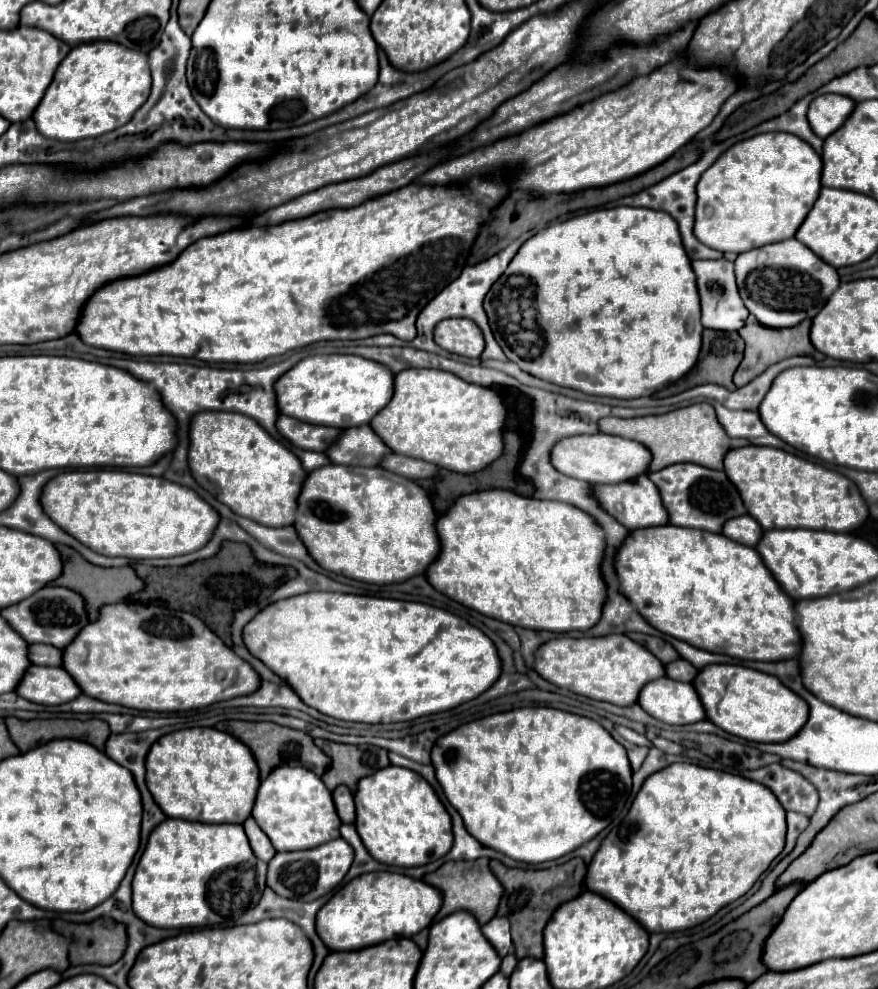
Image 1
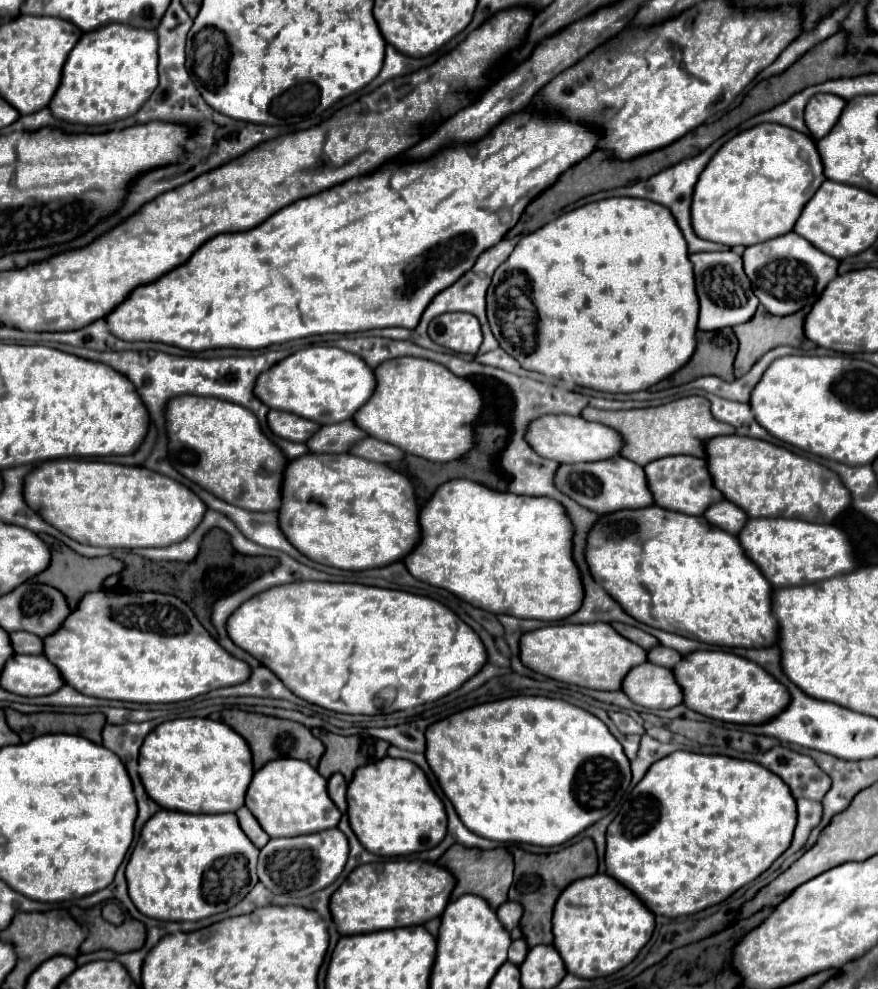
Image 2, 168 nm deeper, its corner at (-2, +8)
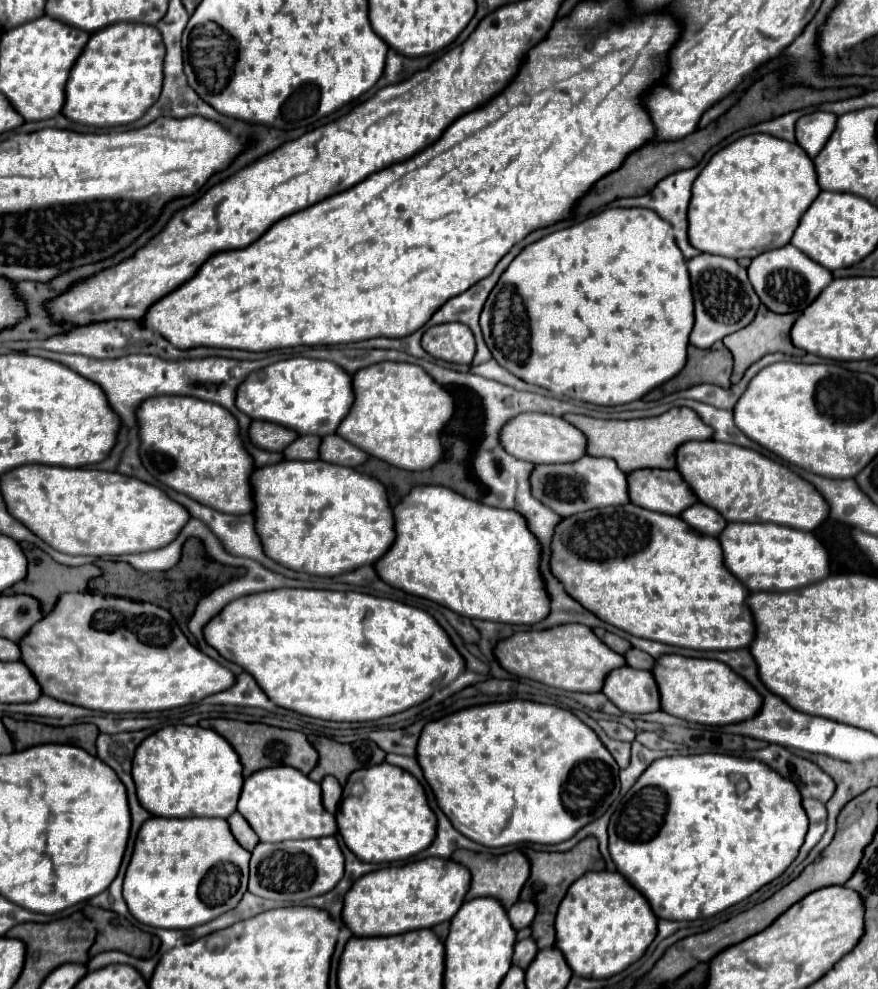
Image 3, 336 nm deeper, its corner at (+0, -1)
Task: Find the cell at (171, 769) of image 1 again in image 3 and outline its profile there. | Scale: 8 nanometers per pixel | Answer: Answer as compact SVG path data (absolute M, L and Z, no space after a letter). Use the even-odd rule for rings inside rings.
M174 725L146 737L132 761L140 805L160 817L224 817L236 811L242 791L242 765L232 745L212 729Z

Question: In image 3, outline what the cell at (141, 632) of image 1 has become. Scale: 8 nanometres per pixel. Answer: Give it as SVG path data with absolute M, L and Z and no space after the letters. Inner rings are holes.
M62 593L54 609L32 625L32 629L18 641L18 647L22 653L20 661L32 671L44 695L106 713L166 711L198 703L208 695L226 691L236 681L226 667L190 645L166 609L124 597Z

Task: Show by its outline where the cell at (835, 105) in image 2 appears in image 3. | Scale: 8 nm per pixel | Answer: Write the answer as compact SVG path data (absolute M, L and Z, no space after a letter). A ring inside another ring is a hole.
M814 111L804 115L796 123L796 143L814 159L826 145L826 139L832 135L836 127L836 115L826 111Z

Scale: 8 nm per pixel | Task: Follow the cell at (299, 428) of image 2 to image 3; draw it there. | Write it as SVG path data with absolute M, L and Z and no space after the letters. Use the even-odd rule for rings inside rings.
M252 421L248 437L256 447L264 451L284 451L284 447L288 447L288 443L292 443L298 435L286 427L278 427L276 423Z

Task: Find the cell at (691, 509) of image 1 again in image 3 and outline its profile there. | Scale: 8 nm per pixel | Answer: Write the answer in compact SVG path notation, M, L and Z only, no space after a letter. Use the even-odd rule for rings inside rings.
M636 469L626 479L630 501L650 511L680 515L698 501L676 469Z

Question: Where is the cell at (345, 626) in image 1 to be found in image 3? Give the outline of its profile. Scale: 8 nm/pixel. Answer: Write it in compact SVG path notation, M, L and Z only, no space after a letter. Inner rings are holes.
M286 587L244 595L214 615L202 633L224 659L248 671L272 703L328 721L372 721L406 711L428 699L434 689L448 687L466 669L464 659L432 615L400 601L356 591Z

